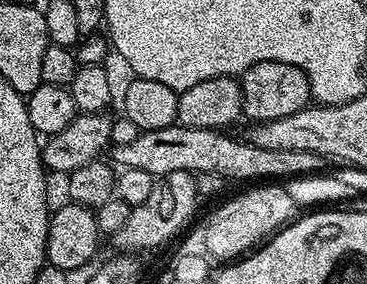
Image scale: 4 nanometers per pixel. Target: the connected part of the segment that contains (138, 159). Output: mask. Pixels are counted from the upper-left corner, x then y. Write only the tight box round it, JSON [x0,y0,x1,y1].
[113,124,324,184]

